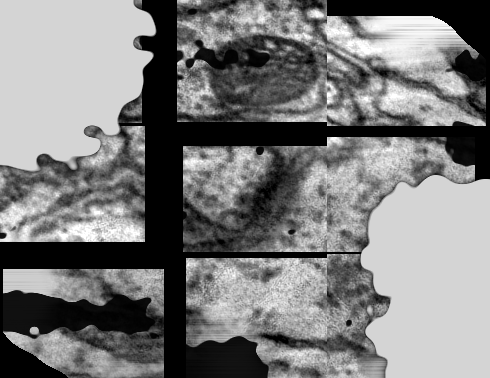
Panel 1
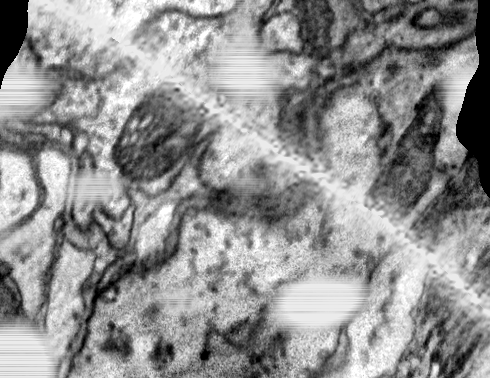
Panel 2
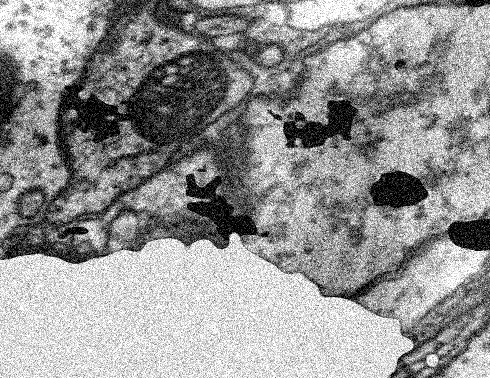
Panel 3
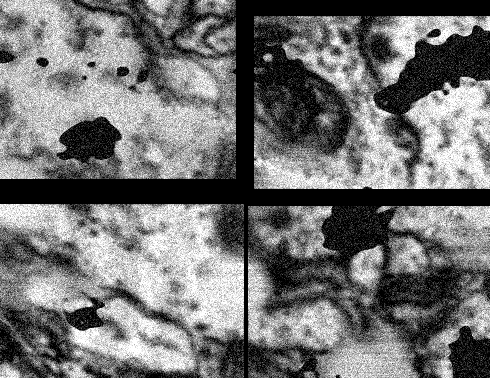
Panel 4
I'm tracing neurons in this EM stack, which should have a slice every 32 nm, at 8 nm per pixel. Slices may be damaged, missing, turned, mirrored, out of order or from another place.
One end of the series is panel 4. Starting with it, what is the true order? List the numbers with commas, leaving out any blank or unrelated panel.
4, 2, 1, 3

